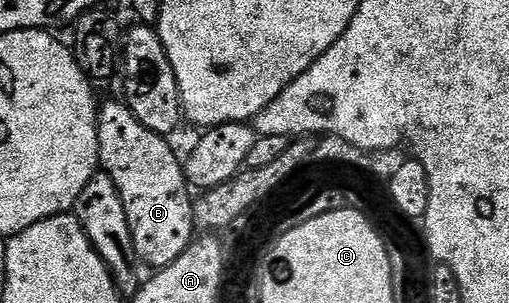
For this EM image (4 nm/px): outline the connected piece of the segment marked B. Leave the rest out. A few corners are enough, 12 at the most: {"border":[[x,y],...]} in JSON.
{"border":[[121,99],[98,110],[98,163],[139,261],[196,239],[183,161]]}

